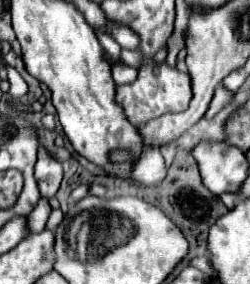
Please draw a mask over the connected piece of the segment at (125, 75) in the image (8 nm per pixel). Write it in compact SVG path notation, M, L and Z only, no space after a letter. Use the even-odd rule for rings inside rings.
M106 54L106 59L112 67L112 77L117 86L133 82L137 78L138 70L125 64L115 64L112 58Z

